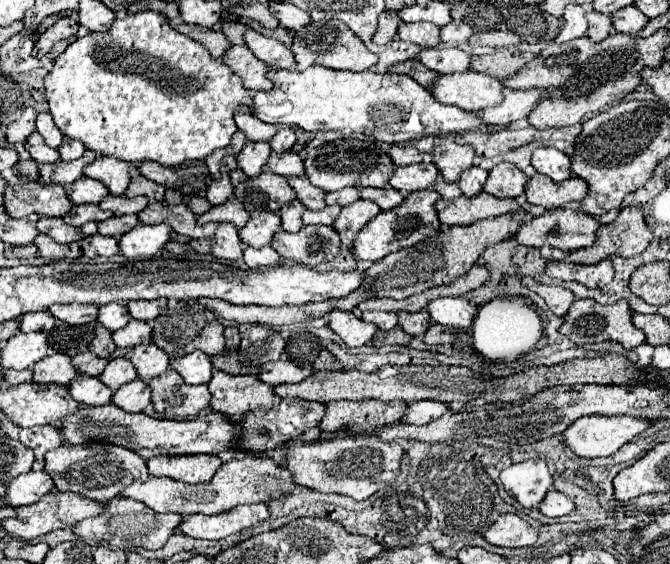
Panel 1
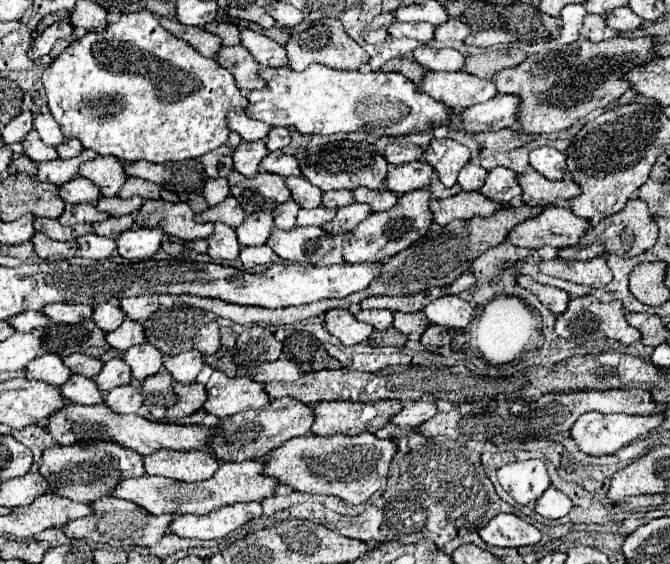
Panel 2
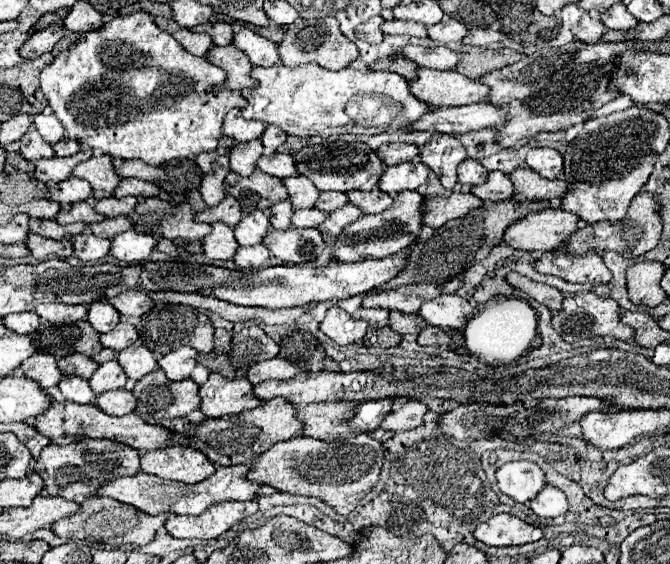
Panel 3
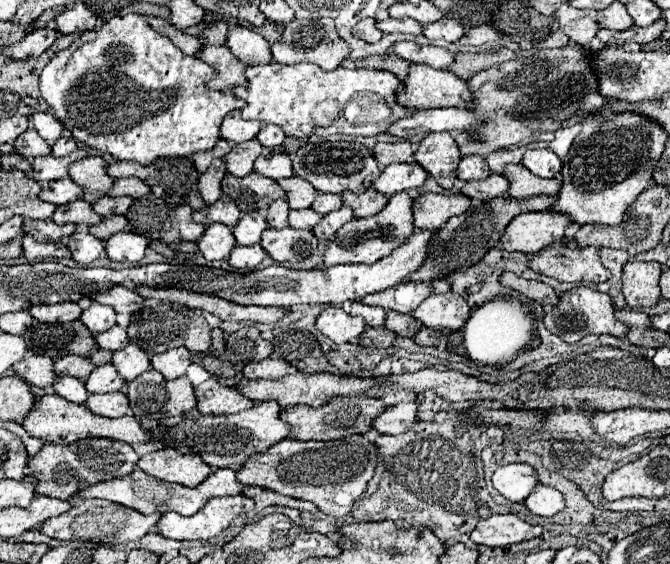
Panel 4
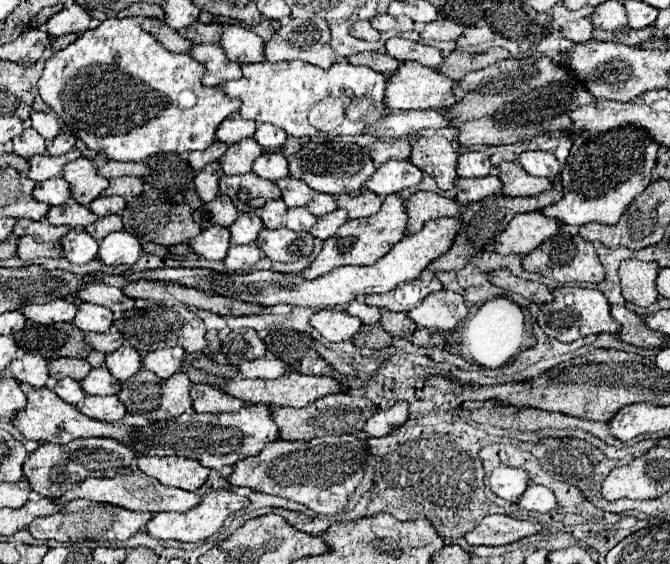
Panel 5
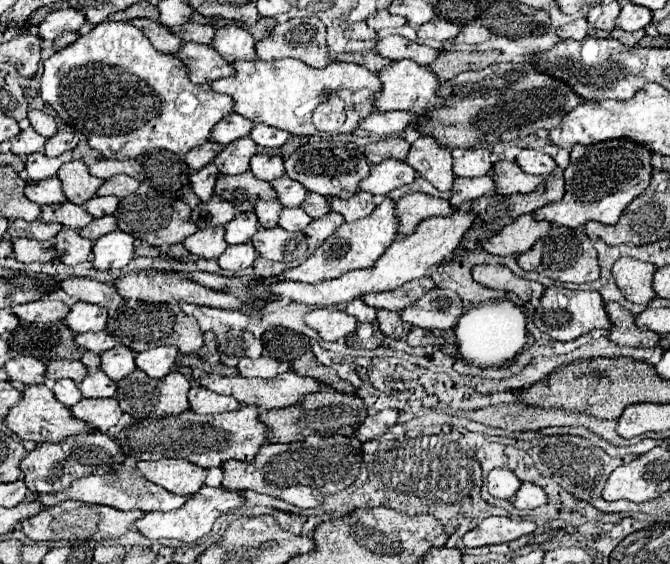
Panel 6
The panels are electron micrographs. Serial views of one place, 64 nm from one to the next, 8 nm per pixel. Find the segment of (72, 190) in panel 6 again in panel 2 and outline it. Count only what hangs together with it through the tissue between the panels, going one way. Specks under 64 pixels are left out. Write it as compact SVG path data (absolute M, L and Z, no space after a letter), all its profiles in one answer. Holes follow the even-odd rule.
M96 156L94 160L84 162L78 176L92 180L100 188L102 196L116 196L126 182L126 172L114 156Z

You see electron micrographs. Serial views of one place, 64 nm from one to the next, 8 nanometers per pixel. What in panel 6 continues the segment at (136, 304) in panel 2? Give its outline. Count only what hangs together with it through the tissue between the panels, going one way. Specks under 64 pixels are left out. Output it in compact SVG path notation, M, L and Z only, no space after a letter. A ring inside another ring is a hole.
M68 276L64 280L58 280L56 284L74 300L98 304L108 310L118 310L122 306L122 298L116 292L114 284L104 284L98 280L78 278L78 276Z

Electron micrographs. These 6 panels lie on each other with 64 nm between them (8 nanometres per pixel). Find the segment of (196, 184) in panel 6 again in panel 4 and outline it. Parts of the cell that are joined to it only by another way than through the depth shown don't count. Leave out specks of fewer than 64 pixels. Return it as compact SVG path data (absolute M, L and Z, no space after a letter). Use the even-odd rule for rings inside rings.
M216 158L212 160L208 172L204 172L200 178L198 178L198 190L202 194L202 200L206 204L214 204L220 194L222 194L222 188L220 188L220 182L222 178L226 176L226 166L224 166L224 160Z

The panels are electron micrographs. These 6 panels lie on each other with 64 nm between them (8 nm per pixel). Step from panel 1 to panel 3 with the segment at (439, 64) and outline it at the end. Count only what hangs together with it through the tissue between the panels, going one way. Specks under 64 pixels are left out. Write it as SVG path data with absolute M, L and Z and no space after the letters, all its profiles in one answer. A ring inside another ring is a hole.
M404 46L402 54L408 60L414 60L418 66L428 66L436 70L452 70L458 64L458 54L446 46Z

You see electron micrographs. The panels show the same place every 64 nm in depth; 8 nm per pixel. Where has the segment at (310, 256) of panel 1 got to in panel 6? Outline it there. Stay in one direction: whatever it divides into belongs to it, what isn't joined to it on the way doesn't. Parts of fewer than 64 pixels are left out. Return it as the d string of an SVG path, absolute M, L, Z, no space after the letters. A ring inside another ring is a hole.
M280 226L264 230L260 228L256 232L256 236L252 236L252 246L256 248L256 252L266 258L266 260L274 260L274 262L294 262L294 260L304 260L308 256L308 244L306 244L306 236L302 232L284 232Z

